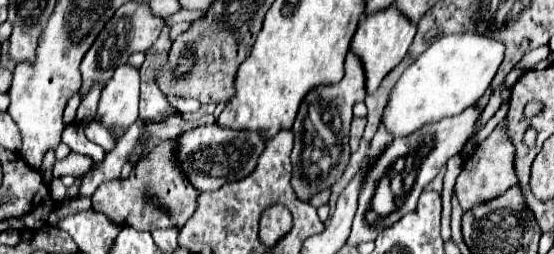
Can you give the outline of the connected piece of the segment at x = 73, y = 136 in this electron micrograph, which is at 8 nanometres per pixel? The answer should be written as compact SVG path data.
M71 124L65 127L61 141L67 144L72 151L91 156L93 160L93 168L91 170L93 171L101 164L101 160L105 158L105 150L101 146L87 140L84 127L78 126L81 126L81 124Z

